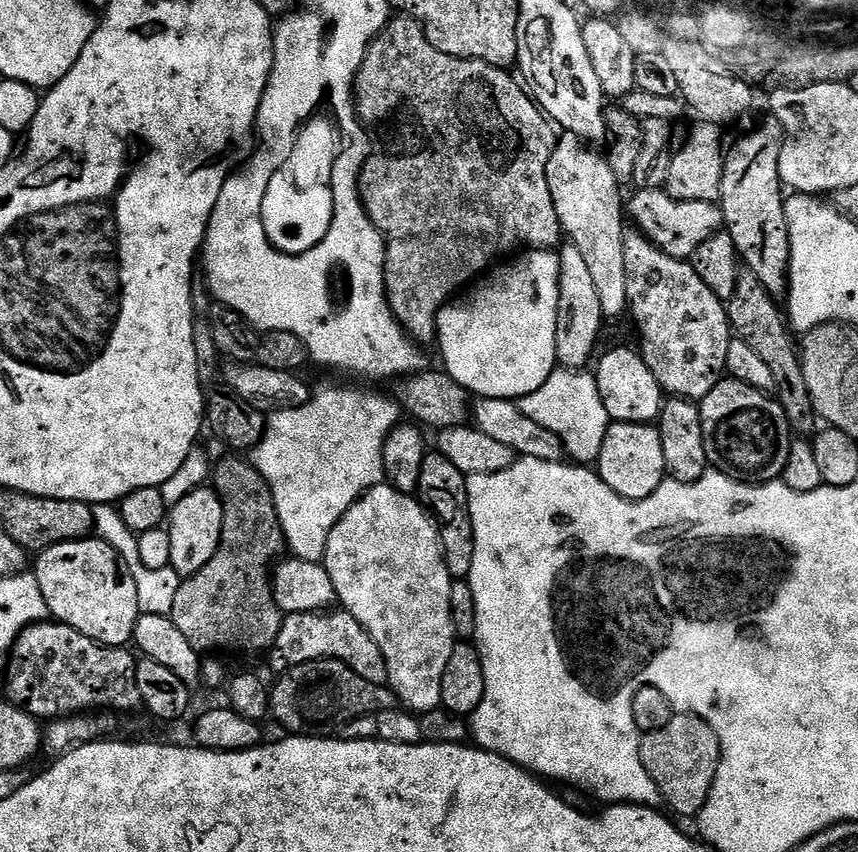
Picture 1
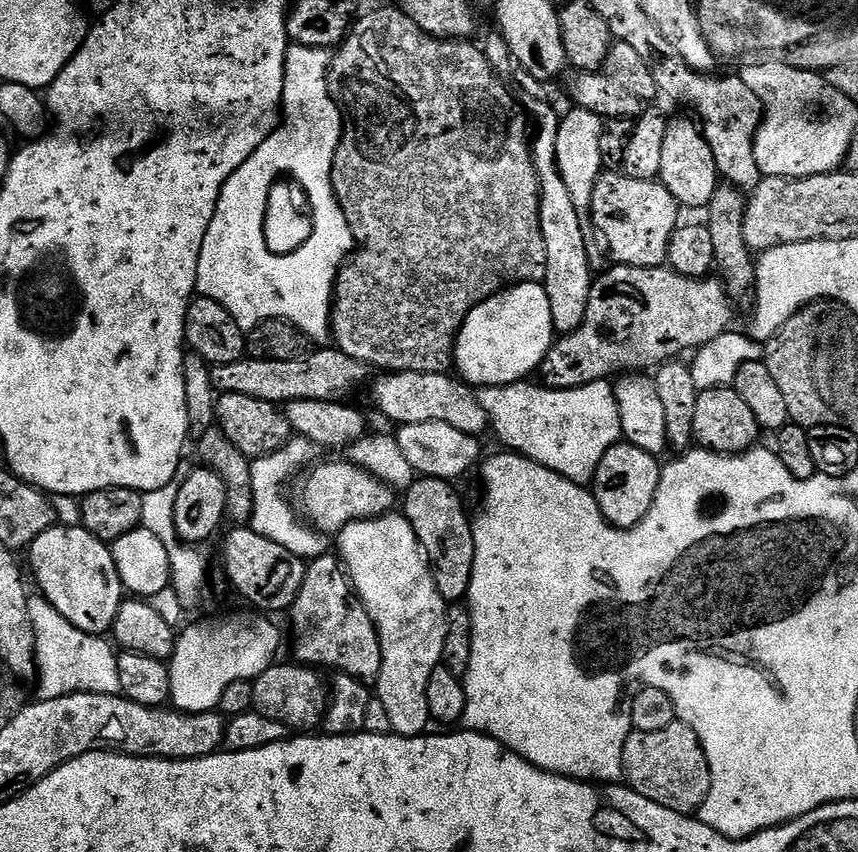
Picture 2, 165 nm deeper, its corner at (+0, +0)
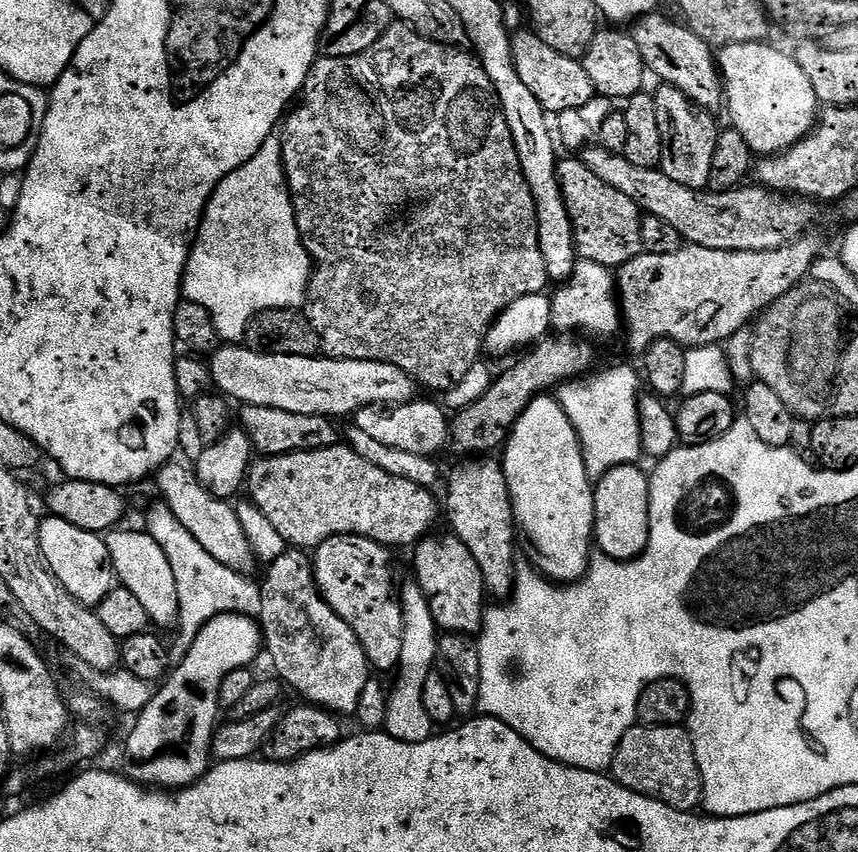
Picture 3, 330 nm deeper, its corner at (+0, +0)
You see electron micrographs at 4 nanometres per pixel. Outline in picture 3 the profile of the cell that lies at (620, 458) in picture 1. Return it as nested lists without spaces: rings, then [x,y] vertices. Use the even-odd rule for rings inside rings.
[[[623,464],[610,470],[600,480],[595,481],[594,544],[601,548],[610,560],[625,562],[637,559],[648,544],[648,503],[650,502],[650,476],[636,464]]]

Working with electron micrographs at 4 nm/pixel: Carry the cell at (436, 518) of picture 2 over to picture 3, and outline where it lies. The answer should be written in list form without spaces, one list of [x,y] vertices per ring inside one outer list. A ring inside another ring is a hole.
[[[455,534],[429,535],[415,545],[416,576],[422,594],[428,600],[437,629],[448,634],[476,634],[484,627],[486,589],[482,570],[466,545]]]

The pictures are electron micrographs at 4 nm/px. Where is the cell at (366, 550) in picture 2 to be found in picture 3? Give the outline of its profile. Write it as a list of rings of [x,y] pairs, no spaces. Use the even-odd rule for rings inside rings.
[[[409,582],[402,588],[402,607],[404,609],[404,645],[402,658],[395,673],[396,685],[388,692],[388,709],[384,719],[383,731],[398,742],[426,742],[434,734],[434,725],[426,706],[422,703],[422,686],[434,670],[432,663],[438,660],[438,629],[428,600],[422,594],[419,584]]]

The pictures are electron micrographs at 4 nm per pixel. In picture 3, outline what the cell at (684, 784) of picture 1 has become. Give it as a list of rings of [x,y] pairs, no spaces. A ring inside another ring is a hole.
[[[633,726],[618,742],[610,775],[631,792],[654,798],[679,812],[699,809],[702,804],[700,771],[696,761],[696,745],[687,727]]]

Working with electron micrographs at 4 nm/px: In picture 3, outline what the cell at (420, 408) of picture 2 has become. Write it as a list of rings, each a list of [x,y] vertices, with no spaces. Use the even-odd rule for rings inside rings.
[[[247,346],[216,348],[210,356],[210,371],[213,385],[229,401],[240,400],[241,405],[270,406],[274,410],[290,410],[290,414],[318,414],[329,418],[351,417],[360,408],[371,406],[407,404],[418,391],[412,377],[386,362],[266,354]]]

